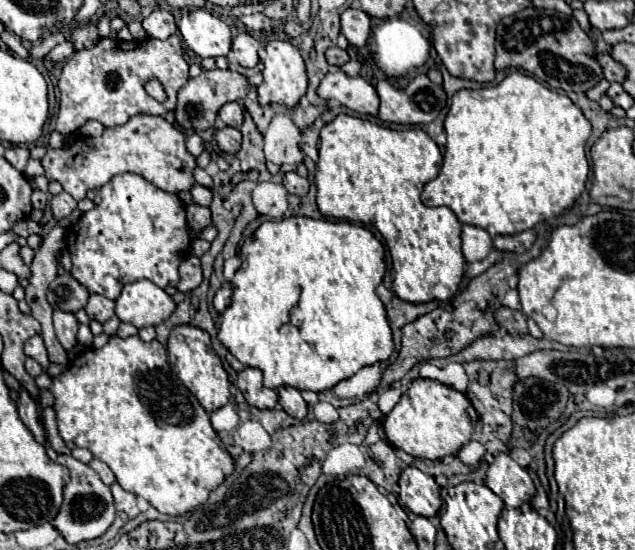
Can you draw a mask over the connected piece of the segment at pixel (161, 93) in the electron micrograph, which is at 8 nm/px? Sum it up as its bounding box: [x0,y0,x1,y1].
[145,78,167,102]

